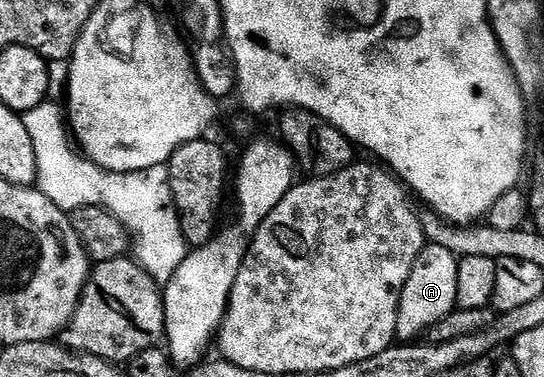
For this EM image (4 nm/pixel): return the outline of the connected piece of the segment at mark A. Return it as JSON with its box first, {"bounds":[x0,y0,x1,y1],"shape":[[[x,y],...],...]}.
{"bounds":[396,243,459,341],"shape":[[[429,243],[420,253],[411,269],[411,277],[407,277],[407,285],[403,285],[401,290],[401,300],[397,310],[397,334],[396,338],[401,341],[417,341],[424,333],[432,332],[437,324],[458,310],[457,290],[459,289],[459,269],[457,264],[458,256],[453,254],[451,249],[443,249],[443,245]]]}

